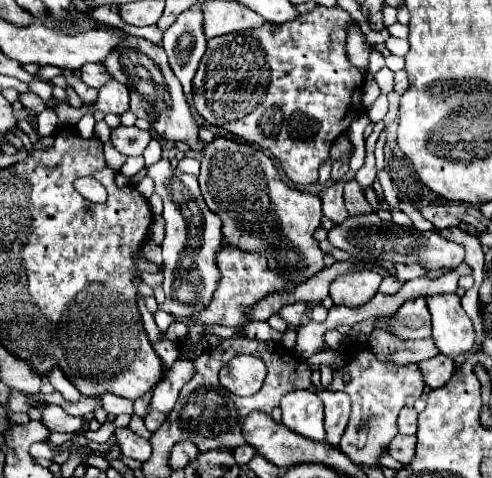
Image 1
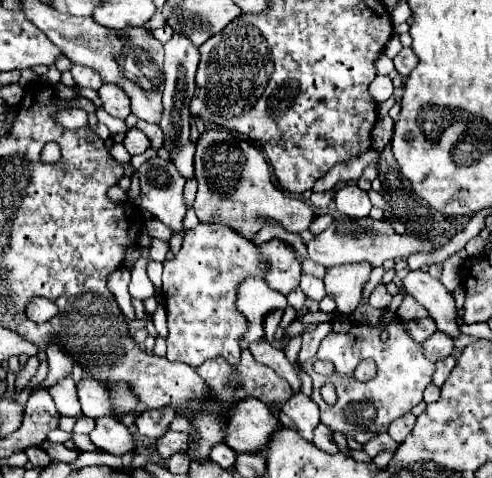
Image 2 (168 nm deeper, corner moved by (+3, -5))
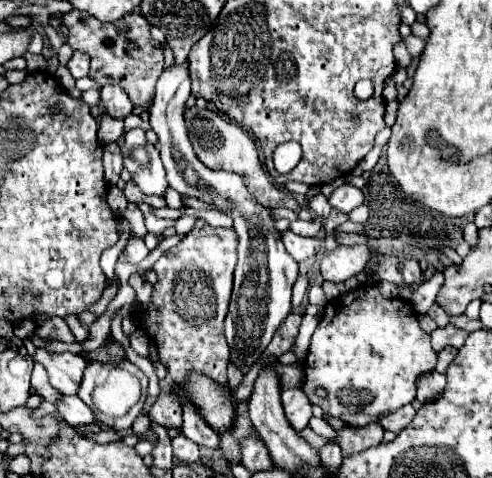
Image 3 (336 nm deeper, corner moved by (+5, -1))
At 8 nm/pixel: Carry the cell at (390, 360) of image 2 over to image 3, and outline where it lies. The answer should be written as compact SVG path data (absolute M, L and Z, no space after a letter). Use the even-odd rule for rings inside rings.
M366 284L326 304L324 318L312 334L312 344L304 360L304 384L302 390L312 404L318 404L324 414L342 420L354 428L362 428L380 416L394 412L416 398L416 386L422 372L432 372L436 364L436 352L430 346L430 336L418 326L410 302L400 298L384 298L378 286ZM322 386L328 396L318 398L314 390Z

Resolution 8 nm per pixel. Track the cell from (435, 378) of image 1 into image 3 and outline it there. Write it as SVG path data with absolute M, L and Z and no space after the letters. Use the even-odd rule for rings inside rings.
M452 346L444 348L442 352L438 352L438 364L436 364L436 372L444 374L444 372L446 372L446 368L450 366L450 362L454 360L456 352L458 352L458 350L456 350L456 348L452 348Z

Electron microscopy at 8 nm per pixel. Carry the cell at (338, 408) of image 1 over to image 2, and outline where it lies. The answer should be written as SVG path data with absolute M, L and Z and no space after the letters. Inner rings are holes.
M318 424L316 426L316 432L314 432L314 440L312 440L320 450L324 452L330 452L330 454L336 454L338 452L338 446L332 438L332 428L324 426L324 424Z

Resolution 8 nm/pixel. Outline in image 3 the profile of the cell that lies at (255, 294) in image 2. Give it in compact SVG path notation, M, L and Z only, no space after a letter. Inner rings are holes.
M172 64L166 68L158 80L156 96L148 110L150 126L158 134L158 150L162 156L162 164L168 174L168 184L186 196L194 196L208 204L216 204L234 220L234 228L238 232L238 262L234 270L234 288L230 310L224 322L226 342L232 350L232 364L238 368L252 366L262 350L272 340L280 322L290 314L290 296L292 286L298 278L298 262L286 252L280 234L274 232L274 220L270 218L268 208L262 208L254 196L246 190L244 182L228 172L212 172L202 162L198 162L190 138L188 128L184 124L186 100L190 98L190 72L188 64Z

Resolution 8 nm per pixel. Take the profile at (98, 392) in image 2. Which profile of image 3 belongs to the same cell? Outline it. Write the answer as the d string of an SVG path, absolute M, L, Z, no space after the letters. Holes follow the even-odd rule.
M42 348L36 350L36 354L32 356L34 362L44 364L48 376L50 376L50 384L60 390L62 394L74 396L78 394L78 386L82 382L84 370L86 370L86 360L78 354L50 354Z

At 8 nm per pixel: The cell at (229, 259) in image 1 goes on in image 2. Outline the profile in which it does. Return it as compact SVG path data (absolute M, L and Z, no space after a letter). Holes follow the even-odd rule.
M198 224L188 230L180 252L164 262L162 290L168 312L168 360L200 366L206 360L222 356L228 364L240 360L240 336L248 324L236 310L236 288L248 274L258 274L264 258L268 260L268 284L282 294L292 292L300 284L300 264L296 254L280 240L254 246L250 240L224 224Z

